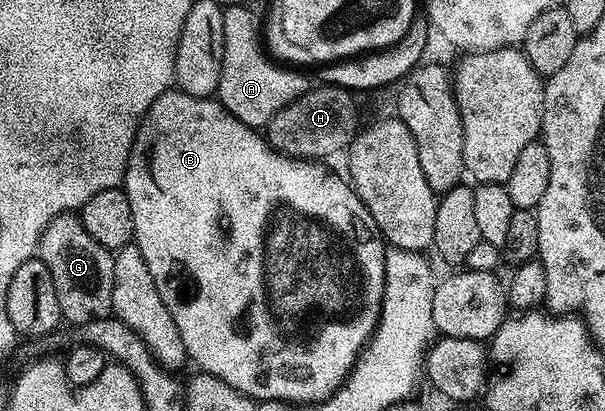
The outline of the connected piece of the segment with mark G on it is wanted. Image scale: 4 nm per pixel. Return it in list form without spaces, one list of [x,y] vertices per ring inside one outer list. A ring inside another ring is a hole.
[[[77,214],[57,215],[44,229],[38,242],[37,258],[48,265],[52,281],[56,284],[56,297],[60,300],[63,320],[81,325],[112,315],[112,289],[114,288],[114,255],[100,241],[92,241]]]

